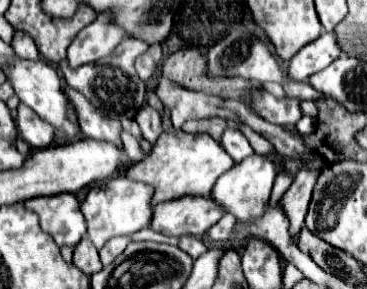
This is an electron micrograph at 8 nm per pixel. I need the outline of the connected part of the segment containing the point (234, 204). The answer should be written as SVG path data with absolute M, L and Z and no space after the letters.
M250 156L250 158L242 160L240 164L234 164L226 174L222 174L216 180L216 184L210 192L210 198L216 200L216 204L220 204L228 214L236 216L238 220L254 220L256 216L264 214L264 204L270 198L270 190L272 190L276 174L278 174L278 166L272 158Z

